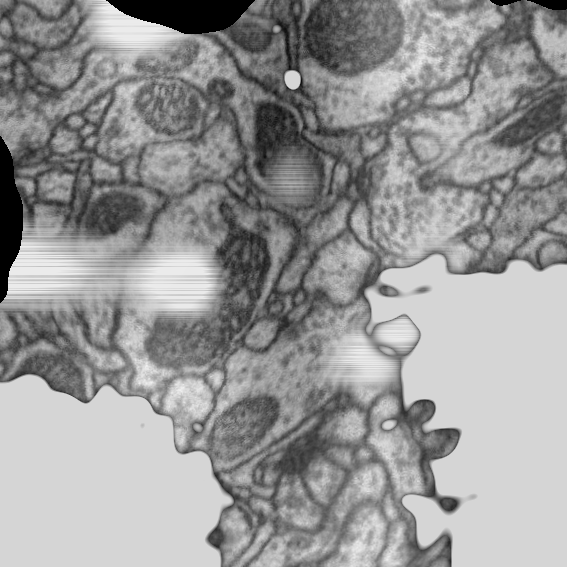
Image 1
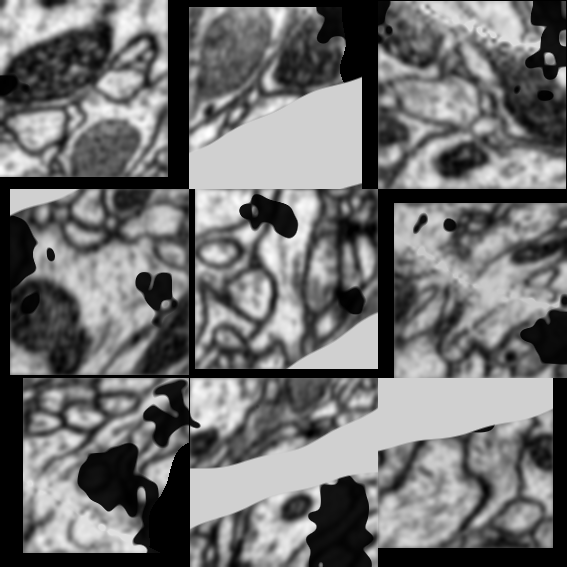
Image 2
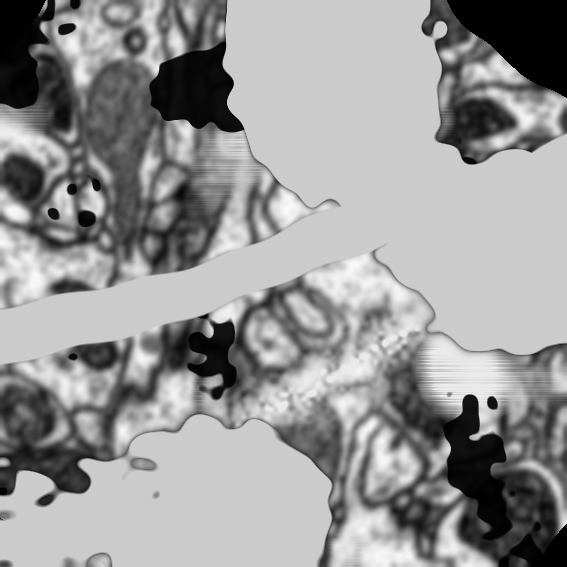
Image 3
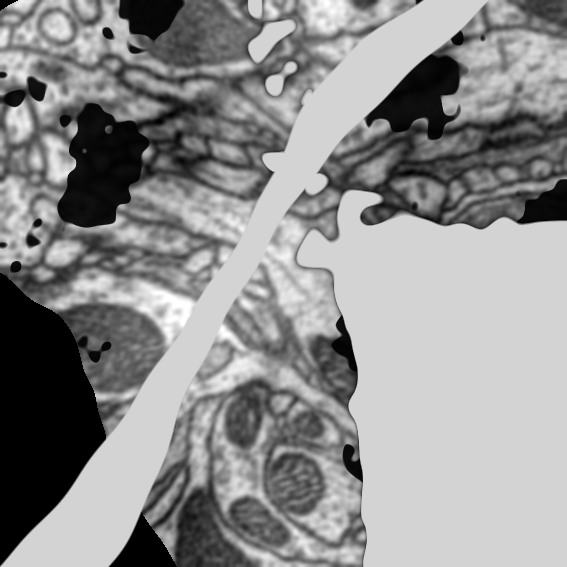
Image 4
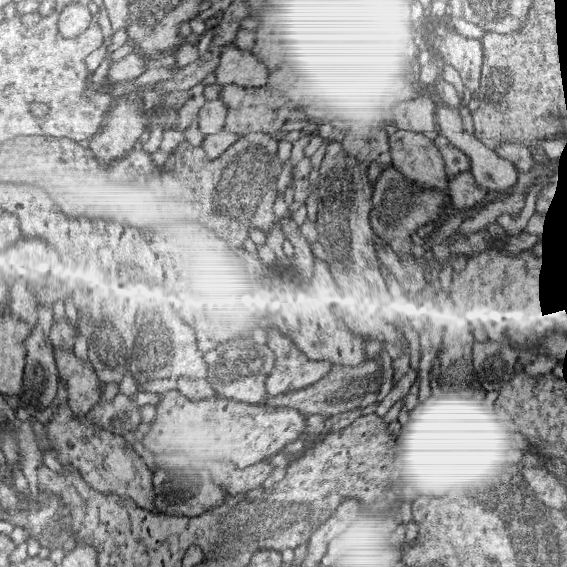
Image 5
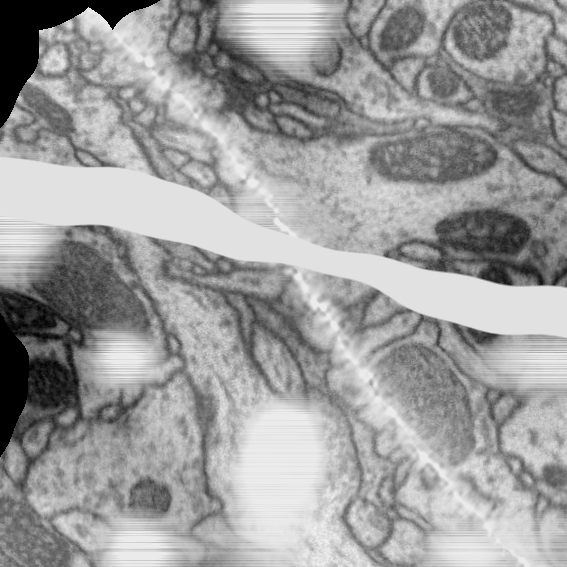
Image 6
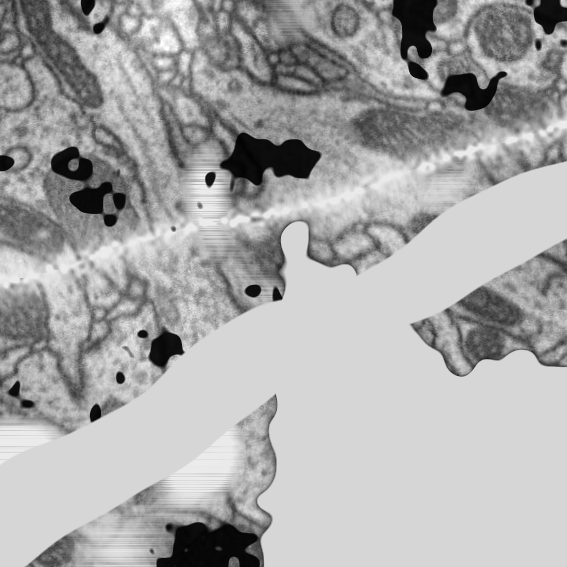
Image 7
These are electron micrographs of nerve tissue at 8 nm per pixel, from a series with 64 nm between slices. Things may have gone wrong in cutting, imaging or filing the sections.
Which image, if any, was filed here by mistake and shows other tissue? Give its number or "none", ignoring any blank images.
5

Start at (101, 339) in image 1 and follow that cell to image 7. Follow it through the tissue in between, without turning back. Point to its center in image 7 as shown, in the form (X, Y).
(503, 170)

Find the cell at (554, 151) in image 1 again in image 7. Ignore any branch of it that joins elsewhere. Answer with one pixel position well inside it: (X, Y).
(156, 36)

